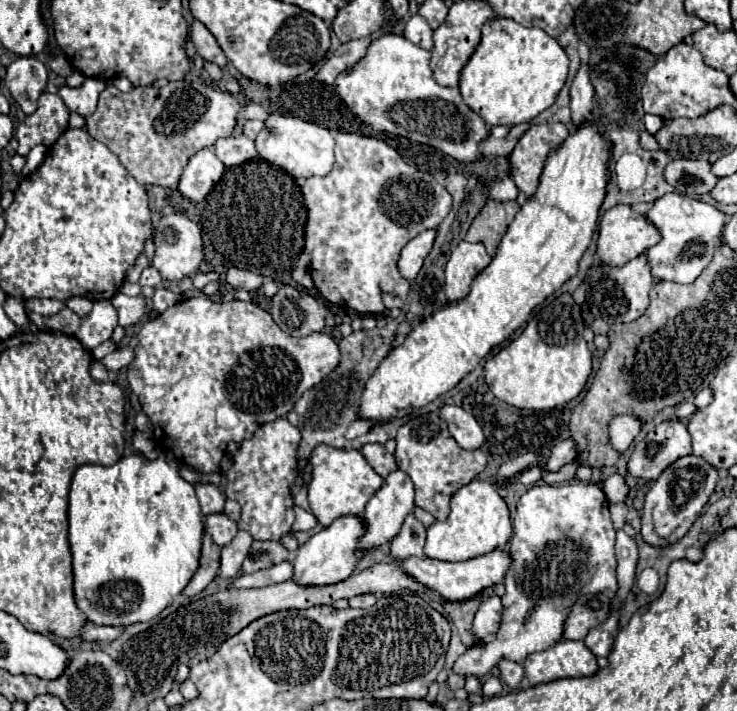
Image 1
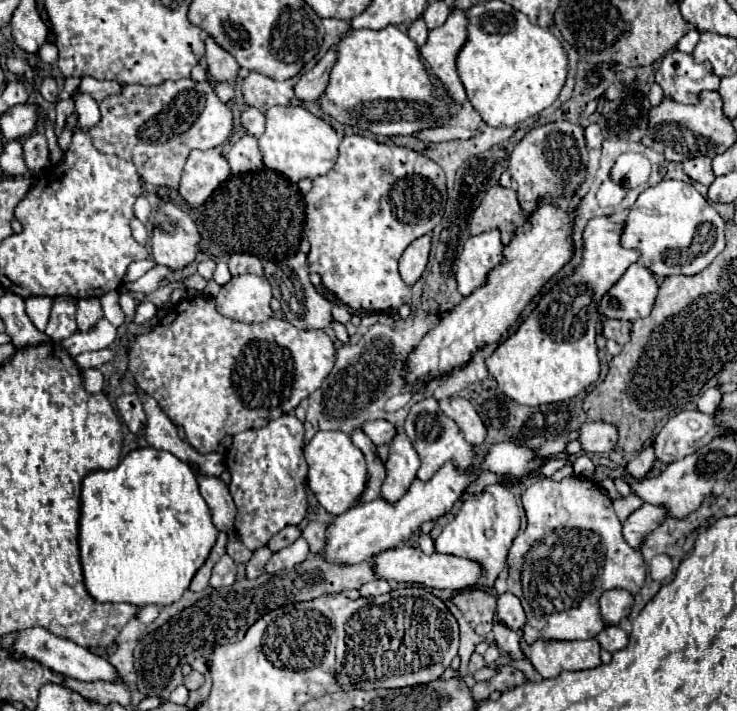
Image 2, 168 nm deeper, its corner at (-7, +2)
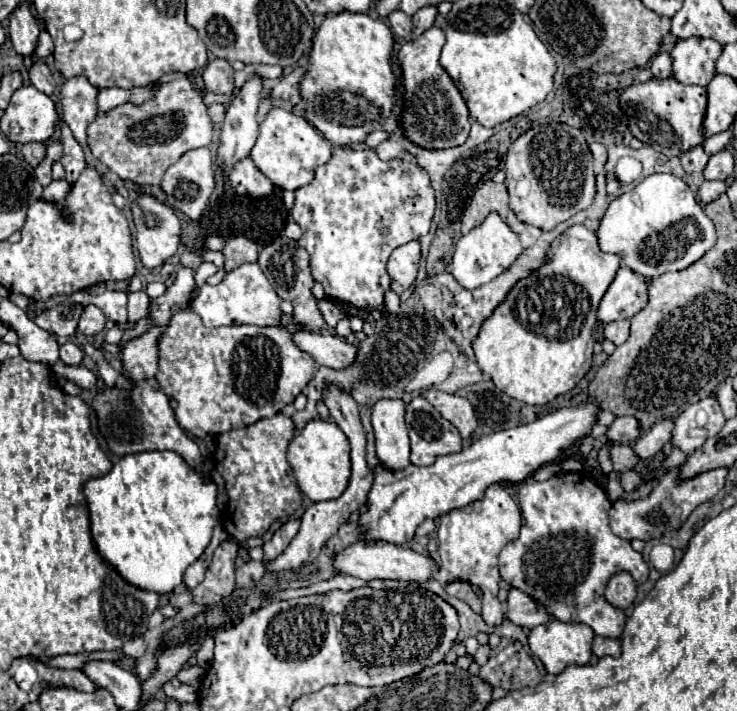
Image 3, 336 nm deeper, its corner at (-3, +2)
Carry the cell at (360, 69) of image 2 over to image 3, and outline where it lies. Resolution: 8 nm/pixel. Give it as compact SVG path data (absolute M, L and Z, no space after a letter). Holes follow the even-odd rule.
M348 11L326 15L316 33L300 93L306 101L306 119L334 145L364 141L392 115L396 107L392 51L394 35L384 21Z

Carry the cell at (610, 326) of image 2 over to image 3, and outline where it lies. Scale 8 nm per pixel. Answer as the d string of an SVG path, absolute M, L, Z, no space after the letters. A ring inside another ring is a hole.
M612 321L604 325L604 337L610 339L614 345L622 345L628 339L628 329L630 329L630 321Z

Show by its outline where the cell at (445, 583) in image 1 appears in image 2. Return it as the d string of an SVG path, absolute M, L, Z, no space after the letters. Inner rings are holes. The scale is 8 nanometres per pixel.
M396 547L396 549L386 549L374 557L374 571L380 579L386 581L398 581L398 583L420 583L430 589L450 589L450 591L460 591L468 587L476 587L480 581L482 567L476 561L454 557L454 555L442 555L442 553L432 553L424 555L416 547Z

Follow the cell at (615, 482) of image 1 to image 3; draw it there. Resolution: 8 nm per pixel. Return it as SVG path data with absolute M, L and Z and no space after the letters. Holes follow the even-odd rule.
M660 421L656 423L646 435L642 435L636 445L634 445L634 453L640 457L640 459L650 459L654 457L668 441L670 441L670 433L672 433L672 427L674 423L672 421Z

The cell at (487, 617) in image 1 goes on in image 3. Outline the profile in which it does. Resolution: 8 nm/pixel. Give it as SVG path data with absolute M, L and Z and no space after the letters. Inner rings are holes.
M510 589L510 593L508 593L506 617L514 625L528 627L528 629L534 629L534 627L550 621L550 615L542 607L538 607L526 593L522 593L518 589Z

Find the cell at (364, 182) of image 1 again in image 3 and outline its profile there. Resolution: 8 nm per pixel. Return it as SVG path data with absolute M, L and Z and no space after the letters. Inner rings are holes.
M336 145L332 159L316 169L316 177L310 185L296 191L296 201L292 207L292 217L302 229L302 239L298 241L302 249L310 255L310 269L314 281L320 281L326 295L350 303L358 309L382 307L384 293L390 291L390 275L386 263L390 253L428 233L434 215L434 189L428 171L416 163L404 159L382 161L372 149L352 149Z

